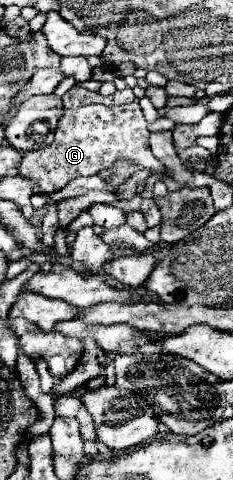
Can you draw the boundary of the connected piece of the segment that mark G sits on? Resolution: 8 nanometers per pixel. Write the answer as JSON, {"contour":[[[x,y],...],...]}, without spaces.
{"contour":[[[138,100],[124,106],[80,106],[64,112],[50,146],[38,148],[34,152],[24,152],[20,176],[32,180],[46,196],[64,188],[78,176],[96,176],[98,172],[112,168],[112,164],[118,164],[118,160],[136,164],[138,168],[152,168],[152,174],[166,176],[165,168],[151,153],[149,140],[150,131]]]}

